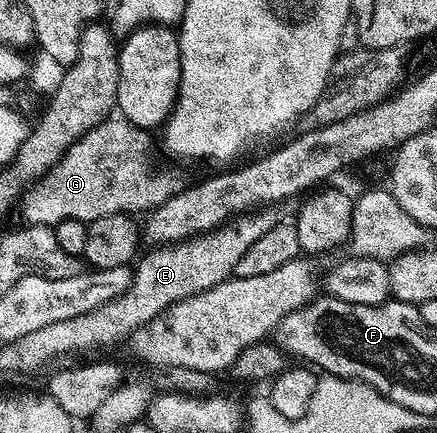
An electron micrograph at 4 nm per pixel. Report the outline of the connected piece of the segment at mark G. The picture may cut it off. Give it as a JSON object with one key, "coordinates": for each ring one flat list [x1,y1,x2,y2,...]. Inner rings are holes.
{"coordinates":[[111,116,96,124,96,128,80,136,80,140,76,140,76,144,68,148,65,156,21,195,20,207,22,206,22,214,26,217,25,221,52,228,65,218,75,218,89,224,108,214,134,216,137,215,137,210,155,210,160,204,185,190,188,179,180,171,173,170,170,166,158,166,158,154,154,151,150,134,149,129,132,124,121,116]]}

